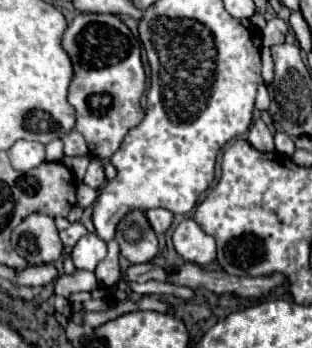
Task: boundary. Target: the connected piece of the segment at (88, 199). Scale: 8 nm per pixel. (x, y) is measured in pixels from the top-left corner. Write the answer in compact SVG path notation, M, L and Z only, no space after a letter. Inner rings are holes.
M77 187L77 205L79 207L89 207L97 199L97 191L91 187Z

